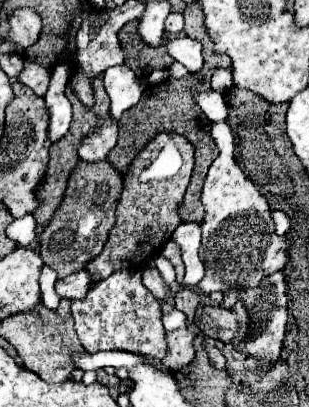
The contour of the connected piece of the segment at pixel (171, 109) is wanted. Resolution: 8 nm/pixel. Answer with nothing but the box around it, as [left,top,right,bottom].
[108,34,230,222]

